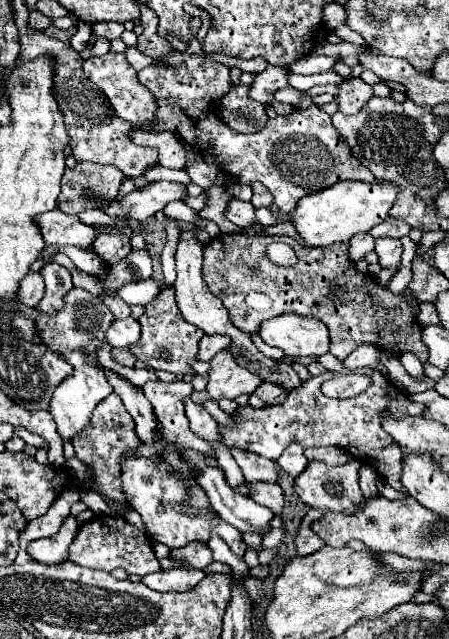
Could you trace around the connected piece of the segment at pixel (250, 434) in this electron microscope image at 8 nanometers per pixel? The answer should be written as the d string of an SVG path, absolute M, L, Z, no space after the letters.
M370 370L368 374L372 376L374 384L354 398L342 400L342 398L324 396L320 392L320 386L328 378L336 376L334 372L324 372L320 376L312 376L300 388L292 390L286 396L284 404L266 406L260 410L252 408L252 406L244 406L236 412L236 418L238 418L236 428L220 428L224 444L228 448L236 446L236 448L254 452L254 454L270 458L270 460L278 460L278 456L284 452L284 448L290 442L300 442L304 448L308 448L308 446L340 446L340 448L346 448L362 464L370 464L372 468L376 468L376 472L380 476L384 476L394 490L404 492L402 482L400 482L402 450L400 450L400 446L396 446L396 440L382 430L380 410L388 408L394 416L418 416L424 412L424 406L412 402L382 372Z

